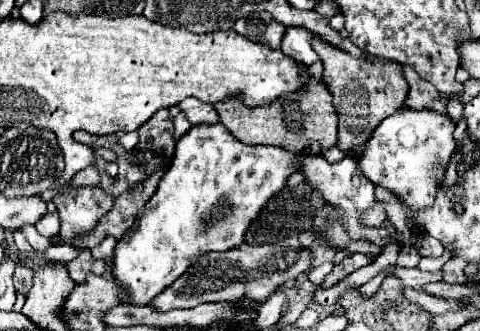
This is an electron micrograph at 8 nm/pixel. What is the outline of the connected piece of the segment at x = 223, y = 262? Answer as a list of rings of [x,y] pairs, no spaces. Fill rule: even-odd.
[[[288,237],[276,245],[240,245],[224,253],[204,253],[182,277],[166,287],[150,305],[160,311],[190,309],[200,303],[238,301],[242,297],[264,299],[272,295],[286,281],[296,281],[314,267],[314,253],[304,247],[296,237]]]

